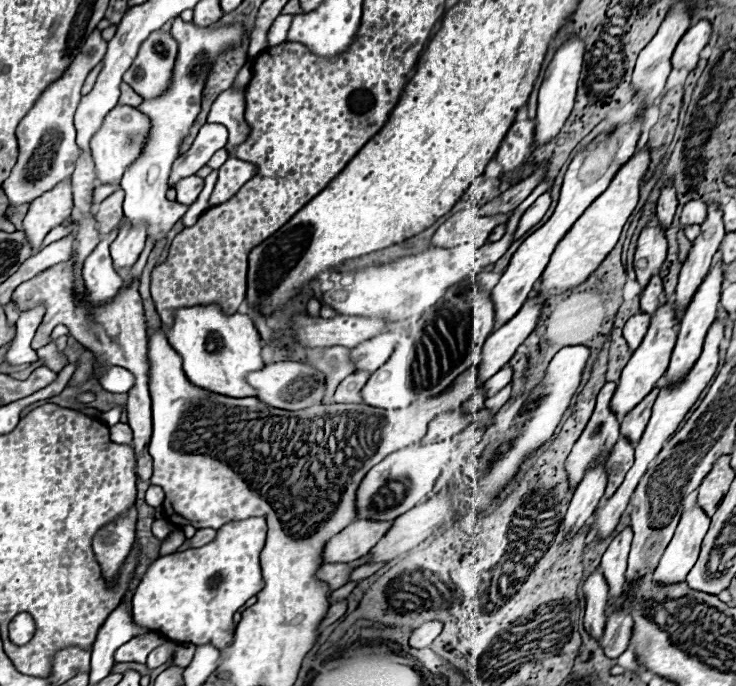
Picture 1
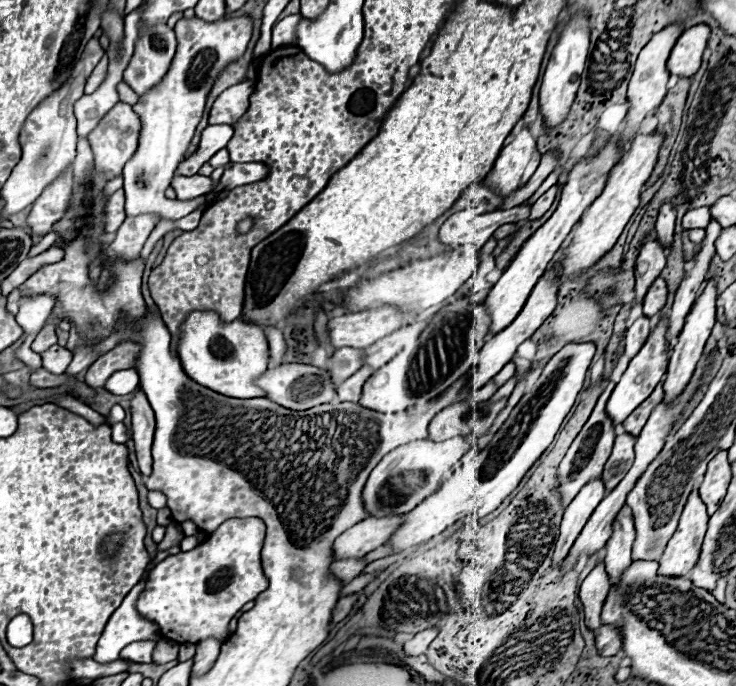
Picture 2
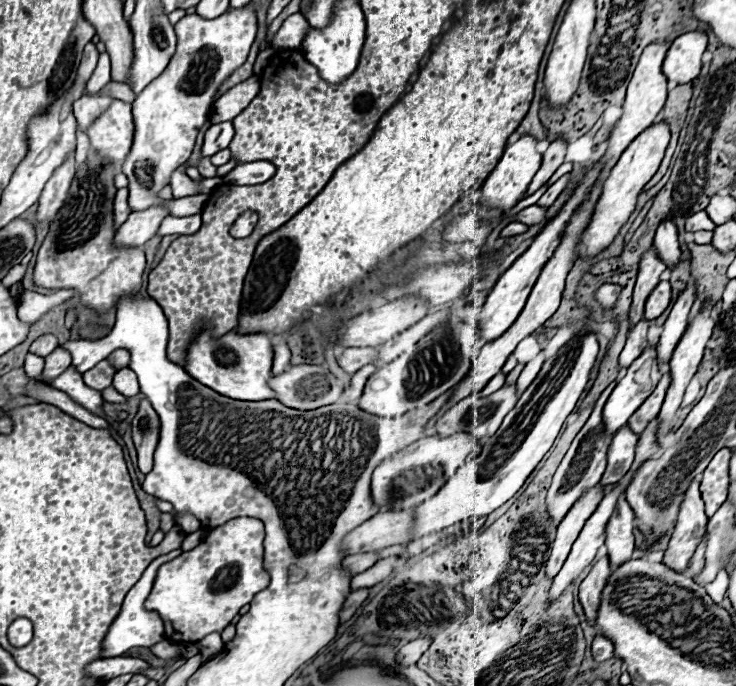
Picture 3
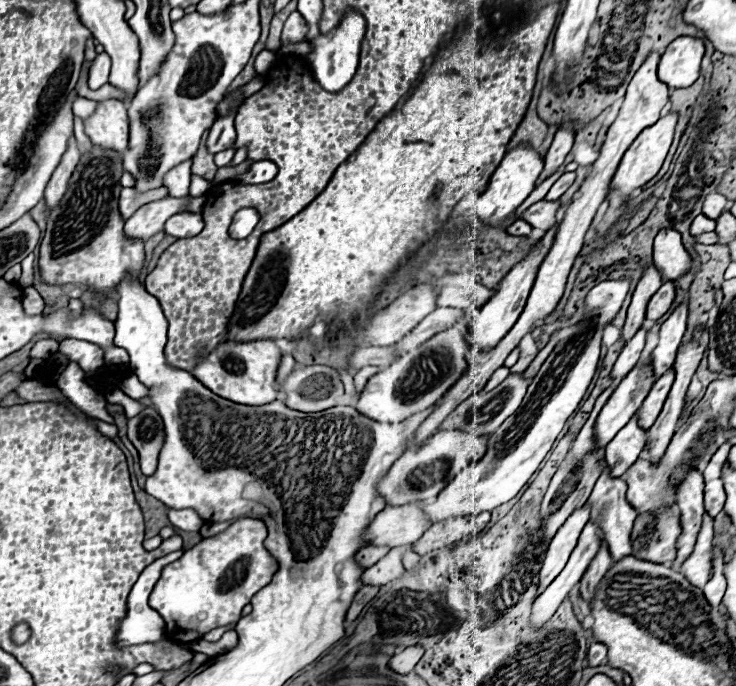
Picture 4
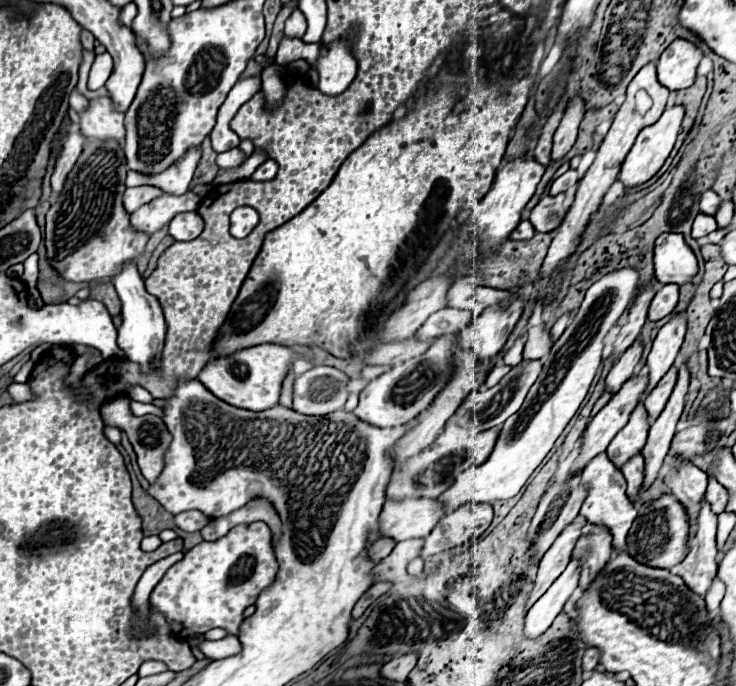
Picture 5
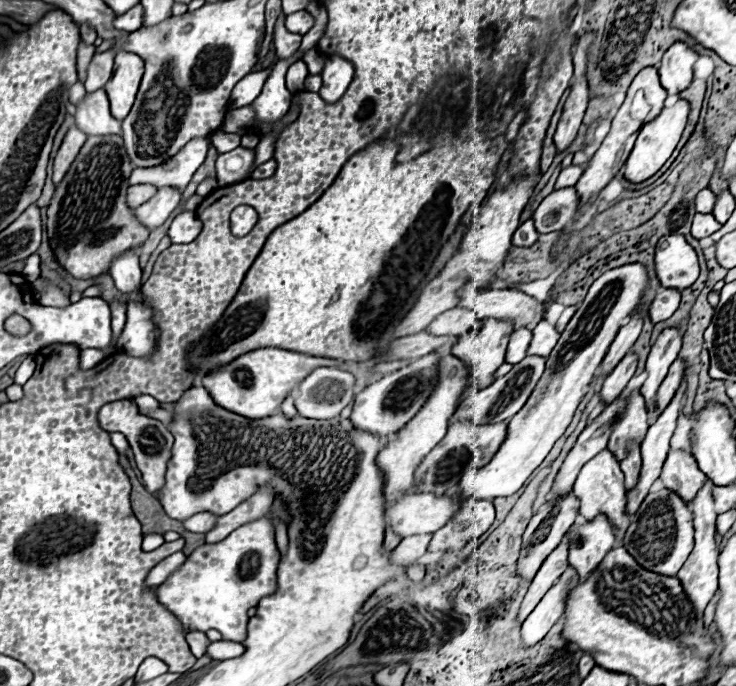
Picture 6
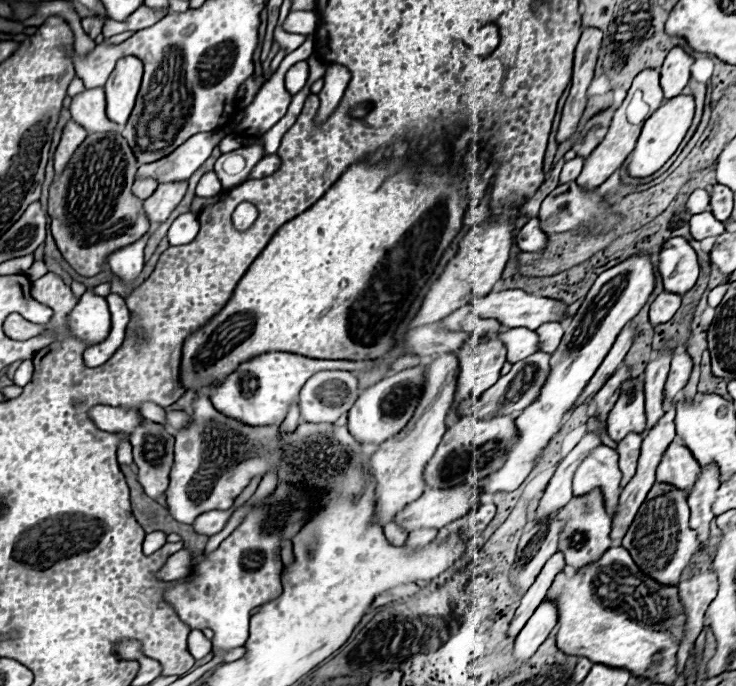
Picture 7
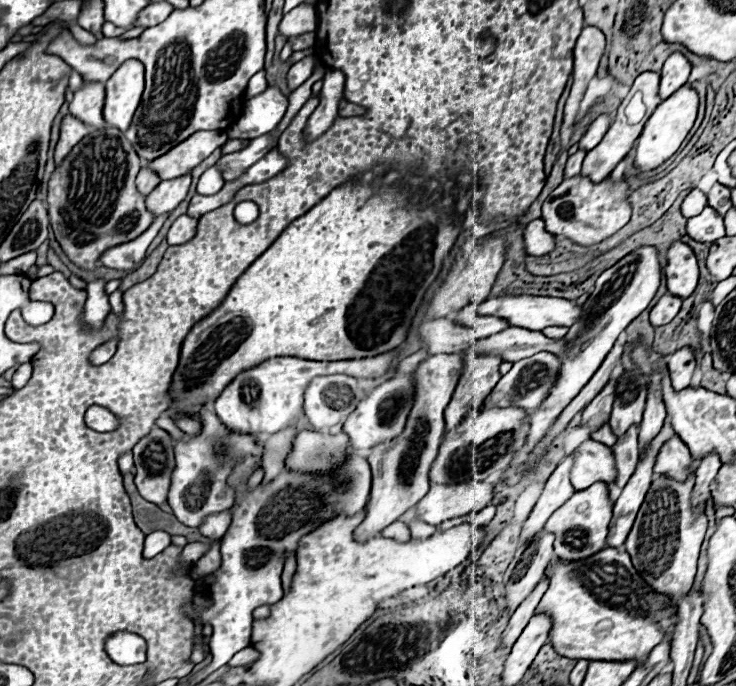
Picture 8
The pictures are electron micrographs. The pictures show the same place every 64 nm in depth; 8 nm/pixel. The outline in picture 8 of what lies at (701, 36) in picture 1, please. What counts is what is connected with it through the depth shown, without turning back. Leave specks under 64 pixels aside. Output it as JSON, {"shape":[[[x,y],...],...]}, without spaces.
{"shape":[[[674,52],[668,56],[668,60],[662,66],[662,80],[660,80],[660,98],[662,100],[672,96],[678,88],[684,86],[684,82],[688,82],[690,68],[692,66],[684,54]]]}

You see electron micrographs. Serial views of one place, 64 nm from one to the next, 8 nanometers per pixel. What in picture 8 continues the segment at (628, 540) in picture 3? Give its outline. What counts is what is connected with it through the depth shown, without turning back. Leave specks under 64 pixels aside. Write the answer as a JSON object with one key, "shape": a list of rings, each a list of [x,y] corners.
{"shape":[[[584,440],[574,452],[574,466],[570,470],[570,480],[576,490],[584,490],[590,484],[602,480],[608,486],[614,484],[614,458],[612,450],[596,440]]]}

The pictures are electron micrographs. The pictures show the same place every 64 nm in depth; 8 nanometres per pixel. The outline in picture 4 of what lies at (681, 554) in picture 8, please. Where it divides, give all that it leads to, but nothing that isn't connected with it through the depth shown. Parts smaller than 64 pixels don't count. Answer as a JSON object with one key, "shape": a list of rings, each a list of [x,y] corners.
{"shape":[[[662,504],[656,512],[638,514],[630,534],[632,556],[654,564],[670,564],[676,558],[676,540],[680,534],[680,514],[672,504]]]}

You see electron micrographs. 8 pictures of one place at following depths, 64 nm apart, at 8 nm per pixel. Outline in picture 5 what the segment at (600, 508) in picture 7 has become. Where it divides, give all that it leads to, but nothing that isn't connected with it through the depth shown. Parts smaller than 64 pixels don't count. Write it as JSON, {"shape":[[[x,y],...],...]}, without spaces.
{"shape":[[[592,526],[588,534],[582,534],[576,542],[576,556],[582,560],[580,570],[580,588],[586,590],[588,584],[596,578],[600,568],[610,558],[612,552],[612,534],[604,526]]]}

